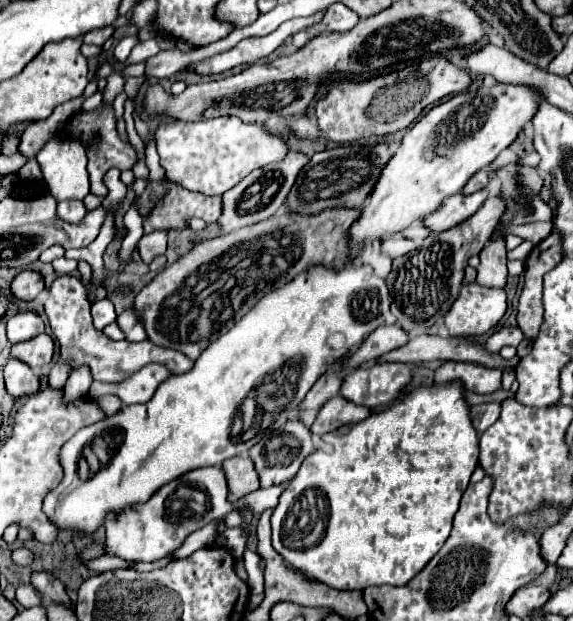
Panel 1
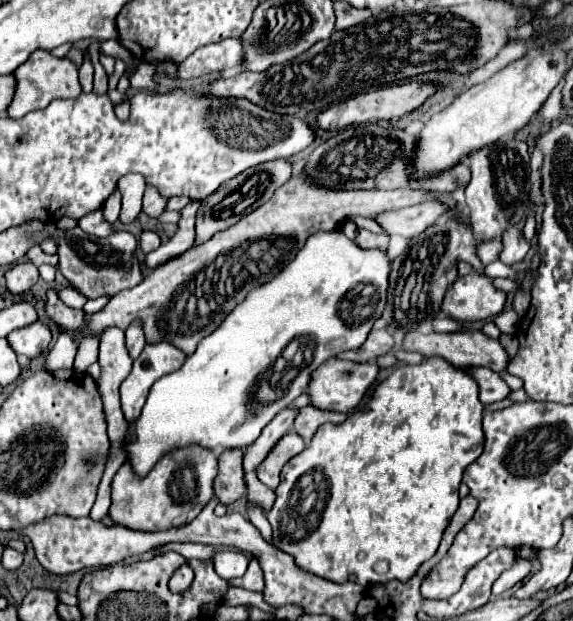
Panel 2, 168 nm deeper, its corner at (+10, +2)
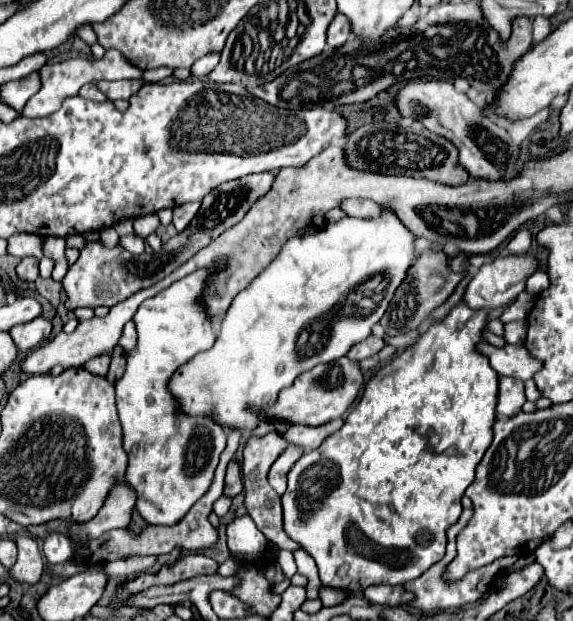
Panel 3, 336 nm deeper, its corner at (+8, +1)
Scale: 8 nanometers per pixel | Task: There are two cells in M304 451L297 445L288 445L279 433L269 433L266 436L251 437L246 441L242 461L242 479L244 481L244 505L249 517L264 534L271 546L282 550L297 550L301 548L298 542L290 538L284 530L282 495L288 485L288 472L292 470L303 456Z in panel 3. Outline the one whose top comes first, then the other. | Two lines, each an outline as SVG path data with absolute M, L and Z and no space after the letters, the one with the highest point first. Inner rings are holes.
M269 433L266 436L251 437L246 441L244 447L242 461L242 479L244 481L244 490L246 495L244 496L244 505L246 506L249 517L253 520L253 523L257 525L259 531L264 534L264 538L267 539L271 546L277 547L282 550L297 550L301 548L298 542L295 542L290 538L284 530L283 521L283 507L282 496L278 496L277 492L274 492L273 487L268 482L268 472L277 460L277 457L285 451L288 443L283 439L283 436L279 433Z
M287 445L285 451L277 457L268 472L268 482L278 496L285 494L288 485L288 472L303 456L304 451L297 445Z

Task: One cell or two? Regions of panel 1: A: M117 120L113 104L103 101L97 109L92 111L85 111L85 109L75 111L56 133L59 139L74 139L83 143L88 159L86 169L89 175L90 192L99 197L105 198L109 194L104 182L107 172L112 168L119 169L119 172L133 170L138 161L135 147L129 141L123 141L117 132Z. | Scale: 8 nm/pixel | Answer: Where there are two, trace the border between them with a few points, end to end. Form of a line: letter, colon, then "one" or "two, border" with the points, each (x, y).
A: one

